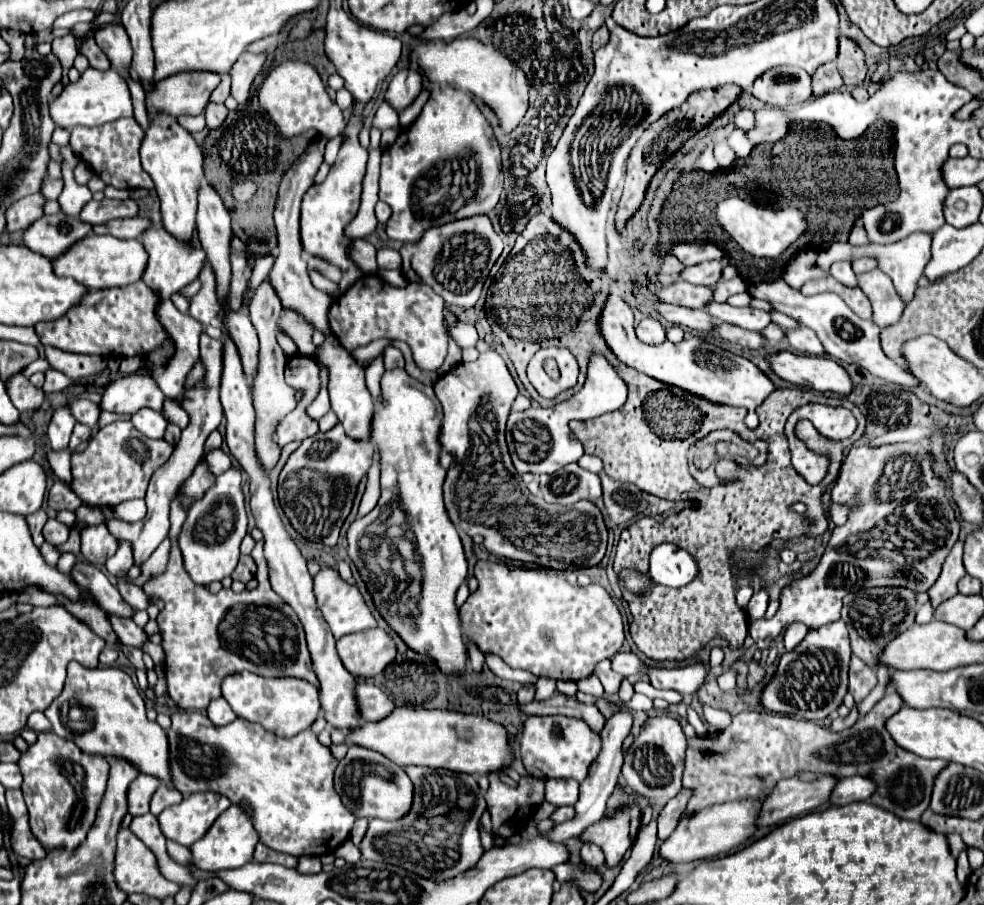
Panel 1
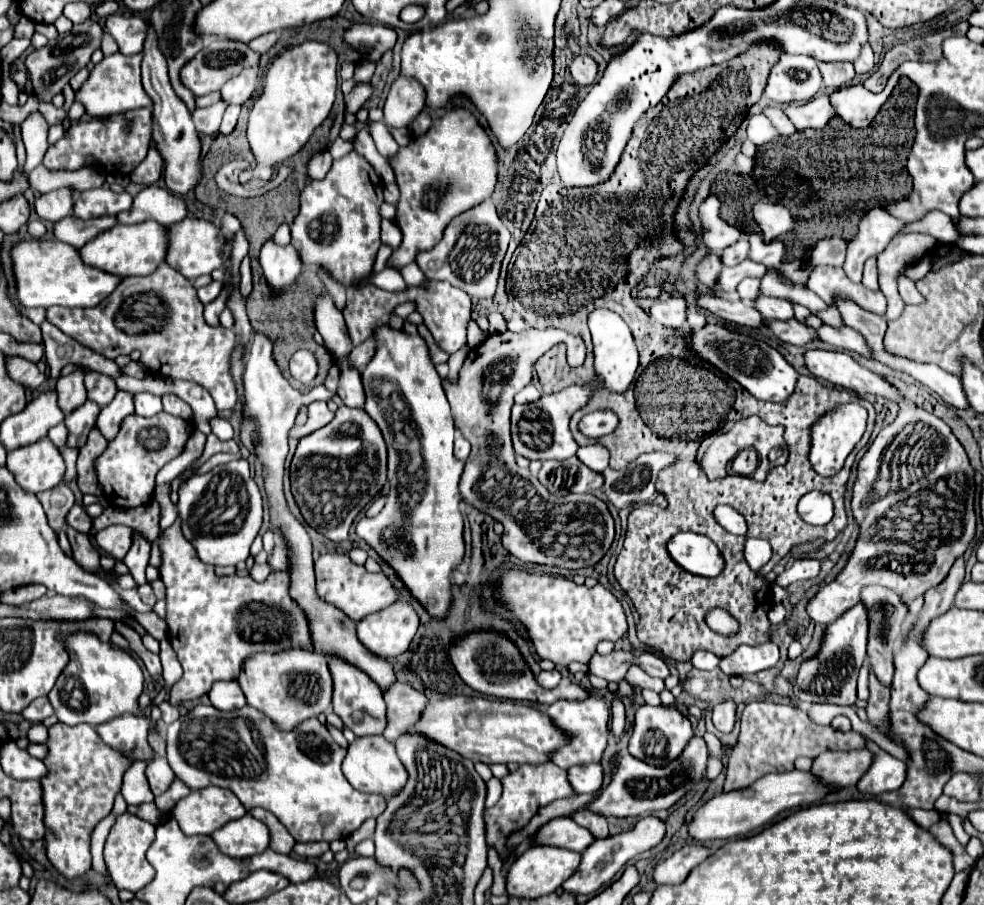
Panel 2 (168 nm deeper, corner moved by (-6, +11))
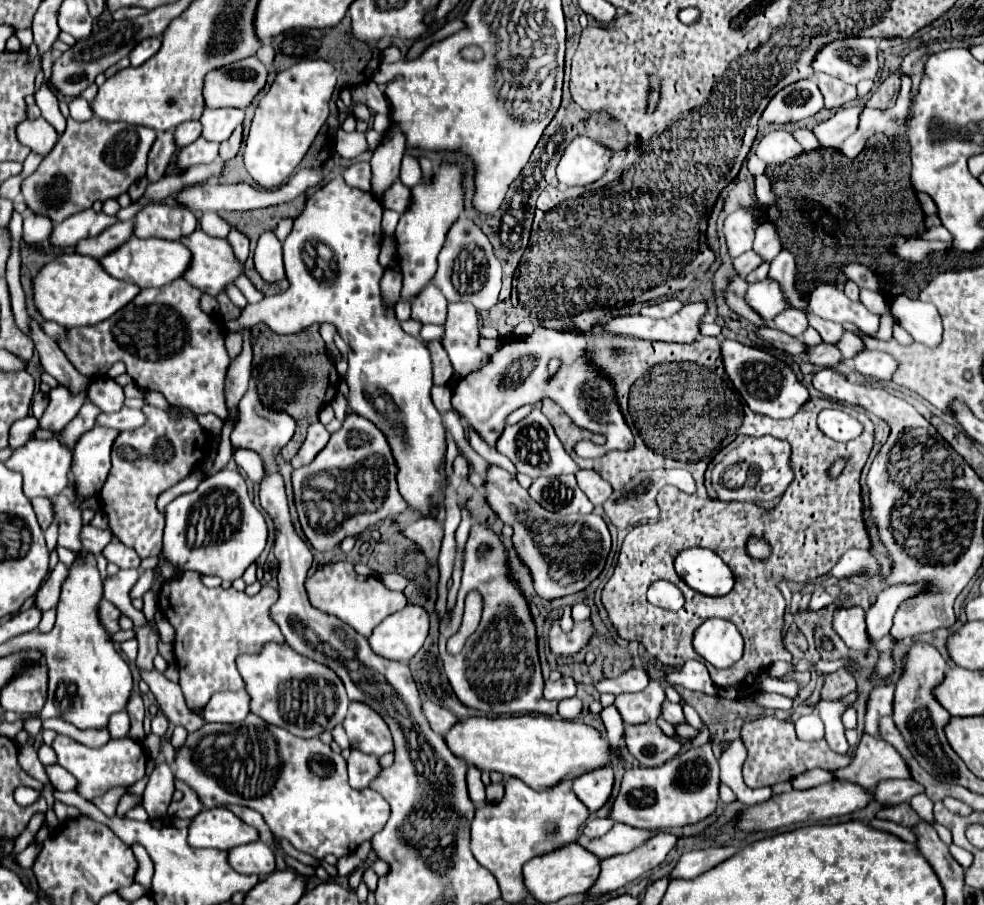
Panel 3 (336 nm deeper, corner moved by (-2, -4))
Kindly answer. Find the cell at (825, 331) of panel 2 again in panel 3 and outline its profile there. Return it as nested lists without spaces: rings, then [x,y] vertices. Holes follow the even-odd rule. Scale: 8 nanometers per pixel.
[[[862,350],[856,358],[850,360],[850,366],[856,368],[860,374],[882,382],[892,380],[894,372],[898,370],[898,362],[890,354],[872,352],[872,350]]]

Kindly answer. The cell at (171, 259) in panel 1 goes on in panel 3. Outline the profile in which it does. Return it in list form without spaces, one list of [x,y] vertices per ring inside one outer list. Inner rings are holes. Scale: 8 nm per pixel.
[[[198,228],[194,234],[182,238],[182,244],[186,244],[192,250],[192,258],[194,258],[192,264],[190,264],[190,268],[188,268],[188,272],[184,274],[184,278],[192,286],[200,288],[204,294],[218,296],[220,292],[224,292],[224,288],[228,284],[234,284],[234,280],[244,274],[244,264],[234,256],[234,250],[232,250],[232,246],[230,246],[230,242],[226,238],[208,236],[206,232],[202,232]]]

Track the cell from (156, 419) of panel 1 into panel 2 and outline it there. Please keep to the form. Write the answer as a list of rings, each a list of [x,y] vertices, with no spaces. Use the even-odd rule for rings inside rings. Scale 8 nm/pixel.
[[[136,393],[134,403],[136,403],[136,413],[142,417],[154,417],[158,415],[158,411],[162,411],[162,399],[152,393]]]

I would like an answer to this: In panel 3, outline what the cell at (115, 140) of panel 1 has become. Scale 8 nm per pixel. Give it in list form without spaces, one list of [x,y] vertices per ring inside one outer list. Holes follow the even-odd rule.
[[[62,102],[60,108],[68,122],[64,134],[46,154],[42,164],[22,182],[22,194],[24,200],[30,202],[30,212],[48,216],[54,224],[90,208],[96,200],[104,202],[128,192],[128,188],[146,174],[146,156],[156,138],[154,130],[130,126],[126,122],[104,122],[98,118],[76,122],[70,118],[66,102]],[[58,188],[62,188],[62,196],[58,194]],[[46,192],[52,192],[54,196],[42,198]]]

